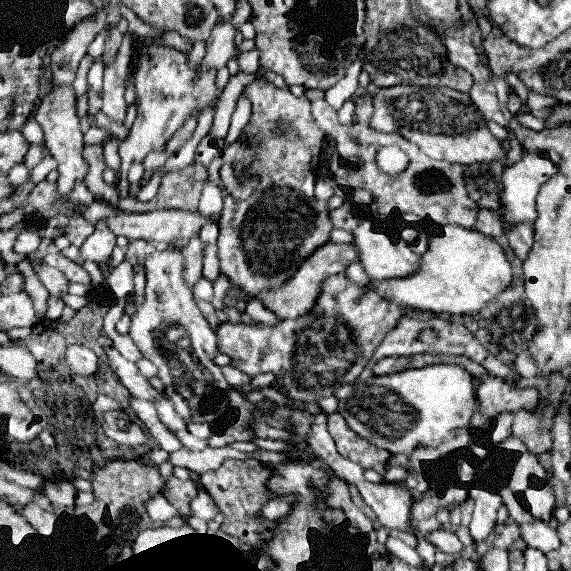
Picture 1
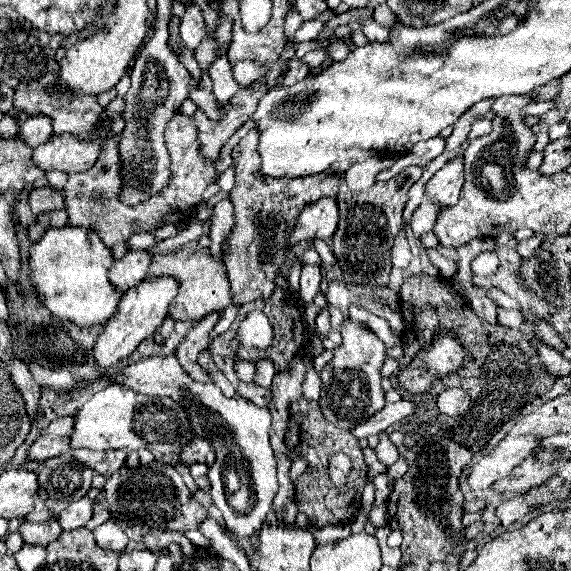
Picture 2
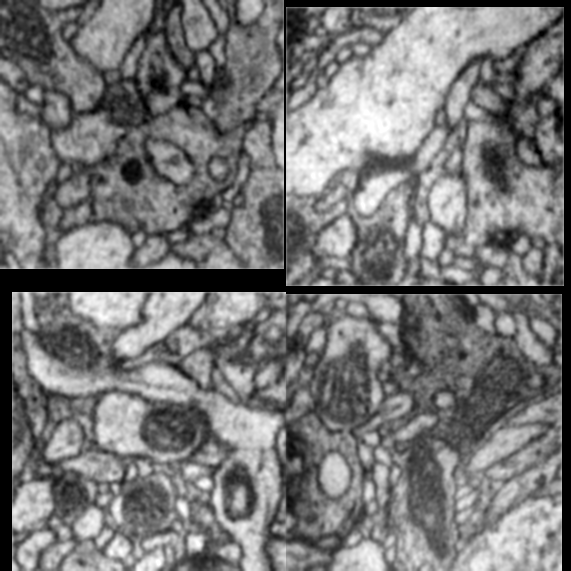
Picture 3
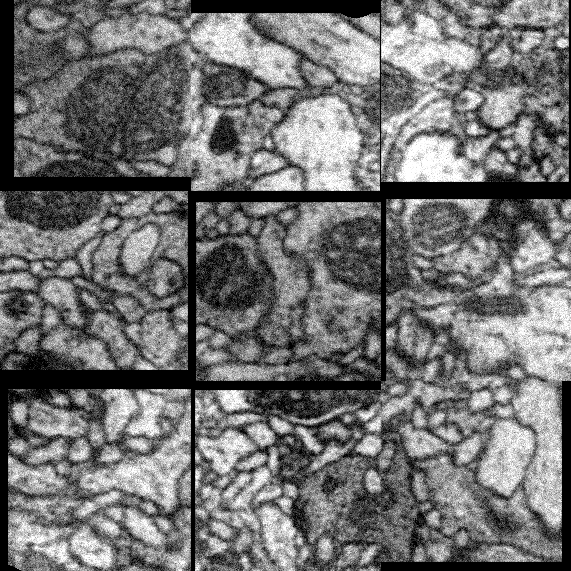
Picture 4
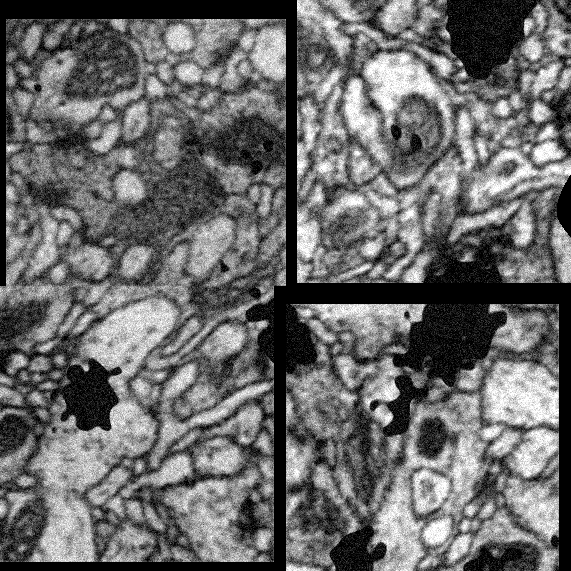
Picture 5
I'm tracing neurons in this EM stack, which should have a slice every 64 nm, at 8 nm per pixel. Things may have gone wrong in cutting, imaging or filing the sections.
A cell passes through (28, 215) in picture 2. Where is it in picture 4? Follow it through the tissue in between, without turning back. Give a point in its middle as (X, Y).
(315, 76)

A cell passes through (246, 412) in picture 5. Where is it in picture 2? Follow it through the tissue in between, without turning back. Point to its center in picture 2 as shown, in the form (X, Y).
(425, 216)

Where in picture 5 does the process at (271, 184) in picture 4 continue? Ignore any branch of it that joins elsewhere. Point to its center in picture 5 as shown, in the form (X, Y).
(533, 455)

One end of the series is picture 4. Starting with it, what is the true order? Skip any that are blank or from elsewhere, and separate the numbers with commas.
4, 1, 5, 3, 2

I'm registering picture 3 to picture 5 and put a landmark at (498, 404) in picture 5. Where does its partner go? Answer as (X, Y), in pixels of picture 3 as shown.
(110, 239)

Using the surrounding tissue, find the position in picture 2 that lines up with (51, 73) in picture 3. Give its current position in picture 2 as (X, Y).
(44, 91)

